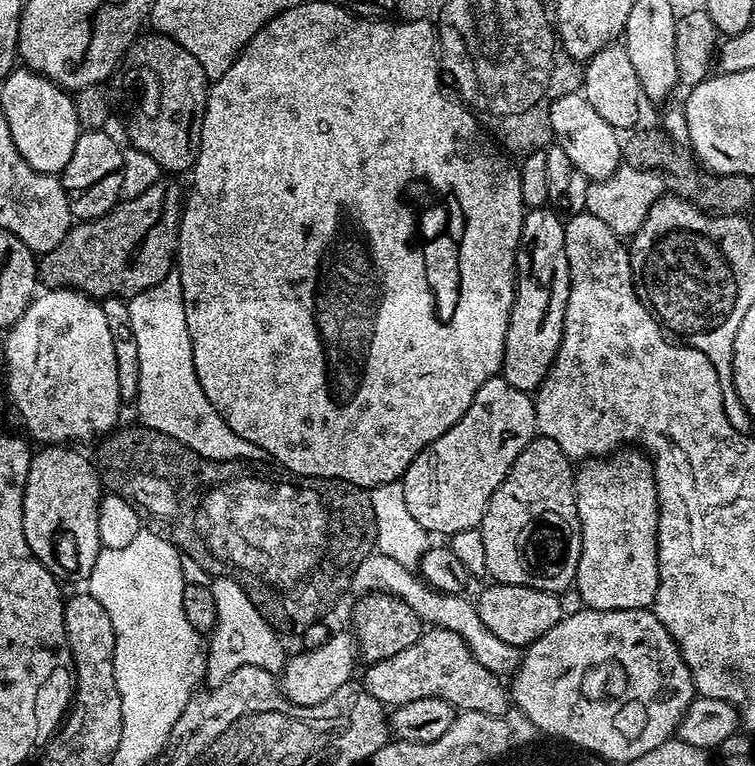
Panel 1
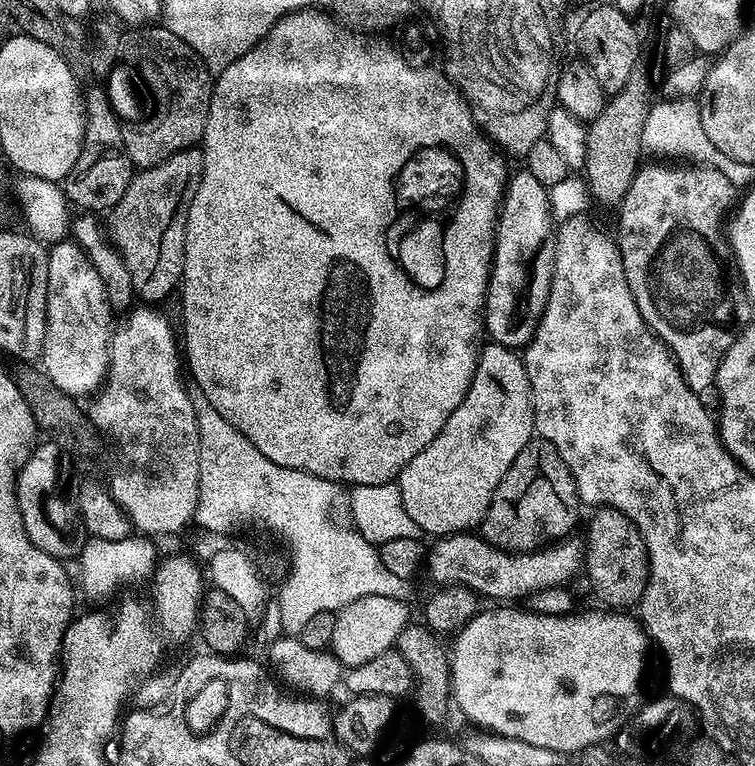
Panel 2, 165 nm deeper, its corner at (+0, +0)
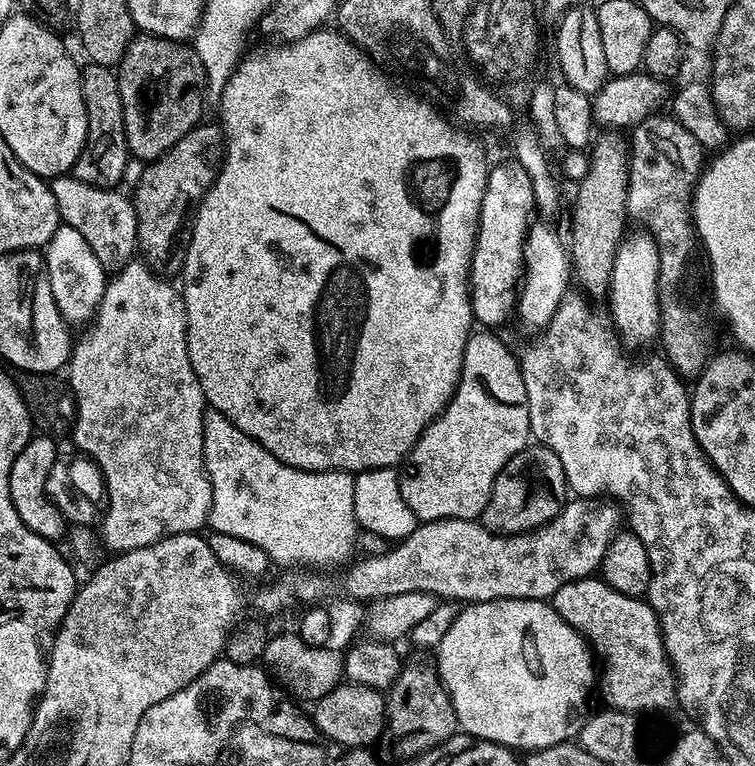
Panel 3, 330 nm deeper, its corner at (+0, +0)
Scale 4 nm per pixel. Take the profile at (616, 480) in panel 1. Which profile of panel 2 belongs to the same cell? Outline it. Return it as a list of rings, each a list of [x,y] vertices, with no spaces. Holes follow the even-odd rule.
[[[597,507],[588,524],[588,541],[585,539],[582,544],[582,564],[593,582],[595,599],[600,599],[601,605],[612,610],[628,610],[631,606],[639,605],[642,594],[648,585],[648,551],[642,534],[634,526],[634,522],[625,512],[616,508]]]

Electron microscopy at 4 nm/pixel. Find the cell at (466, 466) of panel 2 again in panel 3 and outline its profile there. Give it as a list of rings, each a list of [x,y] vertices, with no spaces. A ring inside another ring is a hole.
[[[476,330],[469,336],[466,342],[466,350],[462,354],[462,366],[460,367],[460,381],[456,383],[454,394],[448,399],[443,411],[436,419],[431,420],[426,426],[424,433],[417,438],[416,443],[412,445],[412,451],[406,457],[406,465],[408,464],[408,473],[405,471],[400,478],[400,489],[402,490],[402,498],[406,498],[406,506],[410,506],[410,510],[416,515],[417,521],[427,522],[429,520],[476,520],[484,513],[486,502],[490,498],[490,494],[494,490],[494,482],[505,471],[504,468],[508,463],[515,461],[519,457],[520,452],[529,447],[530,433],[530,410],[528,409],[528,391],[526,390],[526,382],[522,378],[522,370],[520,369],[520,361],[517,354],[511,352],[492,330]]]

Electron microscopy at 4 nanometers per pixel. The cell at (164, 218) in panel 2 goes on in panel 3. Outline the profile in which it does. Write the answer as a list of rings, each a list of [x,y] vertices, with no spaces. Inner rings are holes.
[[[201,122],[191,128],[185,136],[178,138],[170,150],[157,160],[143,165],[144,173],[136,184],[136,235],[139,249],[144,252],[146,262],[153,271],[162,274],[179,273],[184,267],[184,253],[188,251],[188,239],[192,236],[192,224],[196,211],[210,186],[216,181],[218,165],[226,151],[226,135],[219,123]]]

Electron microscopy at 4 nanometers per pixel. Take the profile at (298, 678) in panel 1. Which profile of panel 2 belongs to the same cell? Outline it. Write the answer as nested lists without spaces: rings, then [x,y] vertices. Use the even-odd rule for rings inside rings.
[[[358,598],[350,602],[350,606],[336,613],[334,622],[334,638],[330,641],[330,651],[340,660],[345,669],[362,666],[362,662],[370,662],[370,658],[378,658],[378,654],[389,651],[395,645],[400,631],[410,622],[409,605],[394,598]]]

